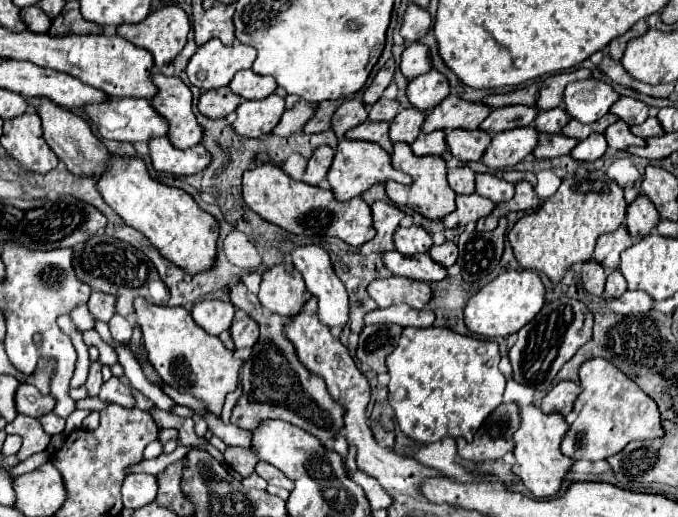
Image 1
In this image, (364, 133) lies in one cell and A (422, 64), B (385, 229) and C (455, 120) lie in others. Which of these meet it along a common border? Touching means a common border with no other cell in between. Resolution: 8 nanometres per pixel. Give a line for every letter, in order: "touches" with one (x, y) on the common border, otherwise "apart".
A: apart
B: apart
C: apart

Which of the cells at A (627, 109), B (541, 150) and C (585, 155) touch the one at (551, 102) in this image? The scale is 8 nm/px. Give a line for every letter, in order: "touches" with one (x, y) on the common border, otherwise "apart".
A: apart
B: apart
C: apart

